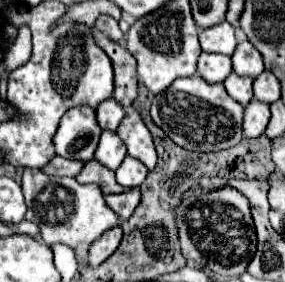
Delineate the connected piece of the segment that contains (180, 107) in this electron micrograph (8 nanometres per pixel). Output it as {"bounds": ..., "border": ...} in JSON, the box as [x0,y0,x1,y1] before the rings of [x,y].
{"bounds":[152,75,244,151],"border":[[[200,75],[176,79],[176,83],[172,83],[172,87],[168,87],[160,95],[156,95],[154,101],[152,101],[152,119],[154,119],[154,123],[176,145],[180,145],[188,151],[222,151],[222,149],[228,149],[228,147],[234,147],[236,143],[240,143],[240,139],[242,139],[242,131],[240,131],[242,113],[244,113],[244,107],[240,103],[236,103],[226,93],[222,83],[206,83]]]}

